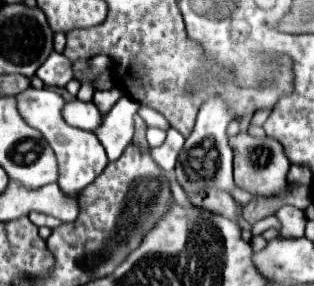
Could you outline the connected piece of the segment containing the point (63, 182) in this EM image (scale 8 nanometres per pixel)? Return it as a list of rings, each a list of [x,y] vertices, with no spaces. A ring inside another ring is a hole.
[[[28,88],[24,94],[16,96],[18,100],[18,110],[22,114],[22,118],[36,130],[42,132],[42,136],[46,138],[46,142],[50,144],[50,148],[56,154],[58,160],[58,186],[66,192],[66,194],[78,194],[84,186],[88,186],[108,164],[104,146],[100,144],[100,140],[96,138],[96,134],[80,130],[70,126],[64,116],[62,110],[66,106],[66,100],[48,88],[36,90],[36,88]]]

